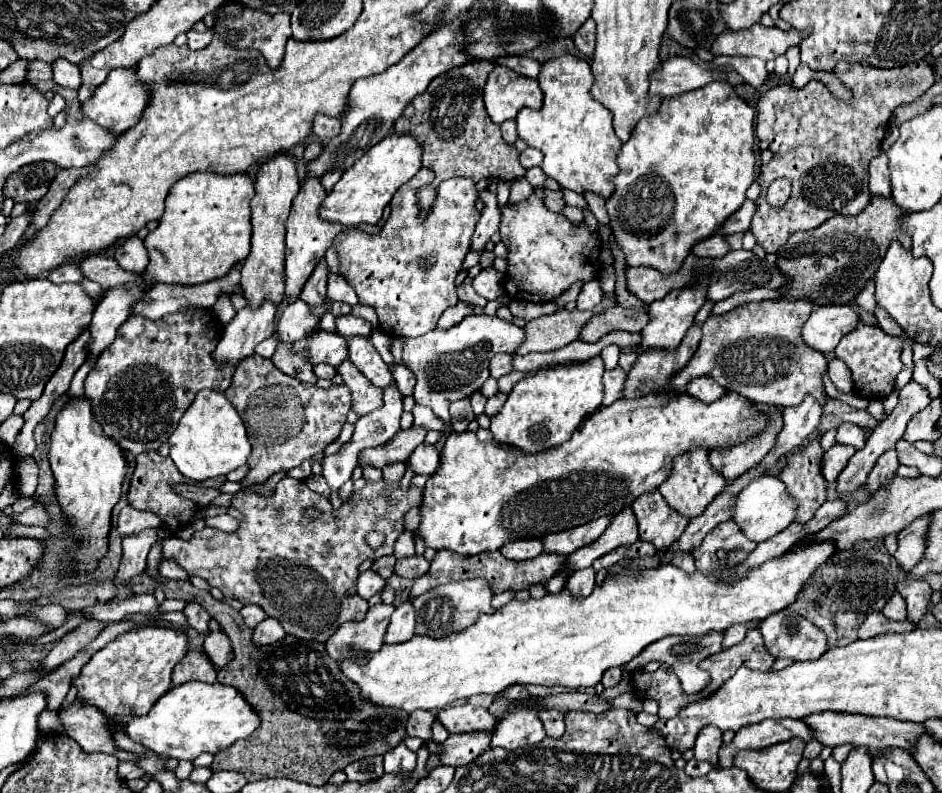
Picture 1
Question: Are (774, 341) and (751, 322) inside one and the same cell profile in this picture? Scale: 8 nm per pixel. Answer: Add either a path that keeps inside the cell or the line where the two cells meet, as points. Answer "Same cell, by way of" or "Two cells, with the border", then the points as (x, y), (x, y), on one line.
Same cell, by way of (766, 328)

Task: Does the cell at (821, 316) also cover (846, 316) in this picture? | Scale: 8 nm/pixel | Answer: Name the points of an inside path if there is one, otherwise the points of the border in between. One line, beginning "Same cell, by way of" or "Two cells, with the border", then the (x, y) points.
Same cell, by way of (824, 314)

